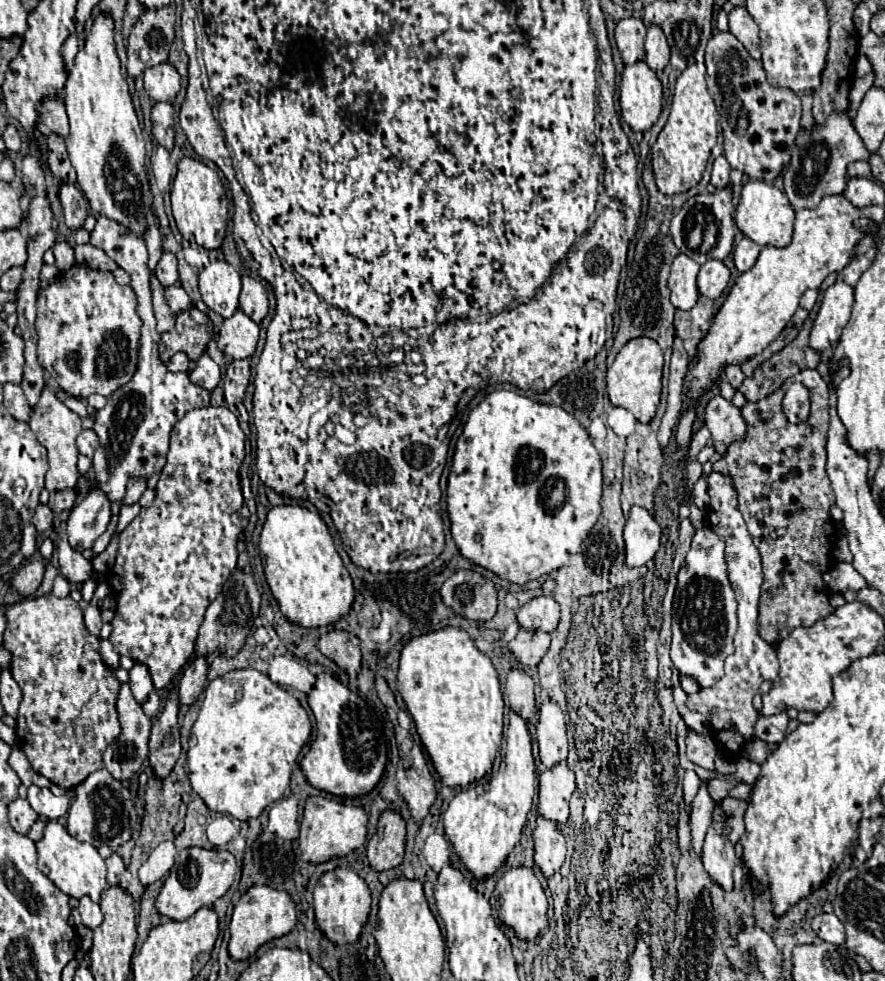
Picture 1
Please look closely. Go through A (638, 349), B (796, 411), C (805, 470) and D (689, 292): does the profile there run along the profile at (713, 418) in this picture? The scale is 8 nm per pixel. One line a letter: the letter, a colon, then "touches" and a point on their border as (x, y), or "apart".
A: apart
B: apart
C: touches (743, 435)
D: apart

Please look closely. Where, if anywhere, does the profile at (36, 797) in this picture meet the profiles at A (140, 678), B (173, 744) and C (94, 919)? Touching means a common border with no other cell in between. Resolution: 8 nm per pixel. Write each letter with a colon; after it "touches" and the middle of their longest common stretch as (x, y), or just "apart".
A: apart
B: apart
C: apart

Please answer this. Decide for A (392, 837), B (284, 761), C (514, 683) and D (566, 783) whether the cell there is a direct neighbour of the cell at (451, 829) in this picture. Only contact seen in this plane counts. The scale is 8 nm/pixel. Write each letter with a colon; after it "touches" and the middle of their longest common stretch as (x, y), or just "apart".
A: apart
B: apart
C: touches (519, 716)
D: touches (536, 783)

